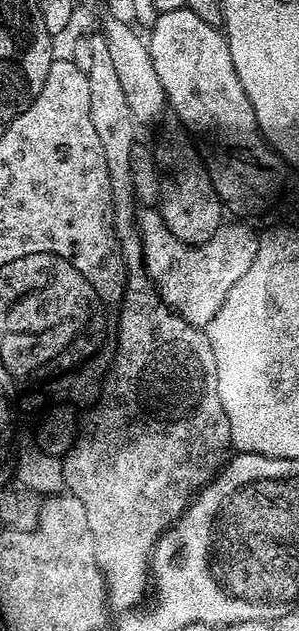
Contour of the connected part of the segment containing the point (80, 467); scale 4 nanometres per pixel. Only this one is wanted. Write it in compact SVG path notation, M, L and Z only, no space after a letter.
M95 33L95 35L88 34L86 36L87 44L89 45L89 69L87 70L87 76L89 77L89 117L93 117L93 129L97 129L97 138L101 140L101 149L105 149L105 165L109 169L109 189L111 190L111 212L113 213L113 225L115 226L115 236L117 237L117 241L119 242L119 248L121 249L121 257L123 258L123 266L125 268L125 282L123 285L123 293L121 296L121 302L118 304L117 307L117 323L119 319L119 332L114 332L113 335L113 343L115 339L115 360L111 363L111 372L107 375L107 380L103 383L103 396L99 399L99 404L96 405L95 408L91 411L91 416L87 419L87 424L82 424L81 430L78 432L76 441L73 446L71 446L70 451L67 452L66 455L62 456L61 462L63 467L64 473L64 481L66 483L66 490L70 492L70 494L77 496L77 498L81 501L81 505L85 505L85 513L89 513L89 523L93 528L93 537L97 541L97 559L99 564L101 565L101 569L103 570L103 575L107 577L107 584L108 584L108 598L109 603L112 608L115 607L123 607L122 609L135 609L140 606L144 602L143 599L146 597L148 598L149 595L149 576L152 574L152 556L155 553L155 547L159 544L159 539L162 537L165 532L167 532L167 528L171 526L172 523L182 520L183 512L187 510L188 507L191 505L192 499L195 498L196 495L199 494L200 491L203 490L204 487L207 486L208 483L214 480L215 476L219 474L220 471L223 470L228 458L229 452L232 450L231 446L231 434L229 433L229 417L225 417L225 409L221 405L221 397L217 393L217 361L213 361L213 345L209 345L209 337L207 336L206 330L201 327L195 327L189 321L185 321L185 317L181 317L176 313L176 311L171 308L171 306L164 301L160 295L159 290L155 287L155 282L147 276L147 271L143 268L143 246L141 245L141 237L139 236L139 229L137 226L137 200L135 197L135 190L133 189L133 173L129 169L129 156L133 153L133 145L137 142L137 135L135 135L135 130L137 130L137 124L135 118L133 117L133 113L129 109L129 101L125 97L125 93L122 89L122 86L119 82L117 77L117 72L115 66L113 65L113 61L111 60L109 54L109 45L105 45L105 37L102 33Z

